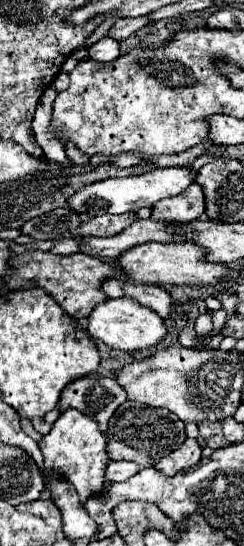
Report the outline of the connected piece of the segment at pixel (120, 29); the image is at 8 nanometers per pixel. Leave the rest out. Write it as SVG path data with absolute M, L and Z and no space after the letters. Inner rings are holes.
M142 16L142 18L122 18L122 20L118 20L118 22L106 32L106 36L118 38L118 42L120 42L120 40L128 38L132 32L140 30L144 24L148 24L148 22L146 22L146 16Z

